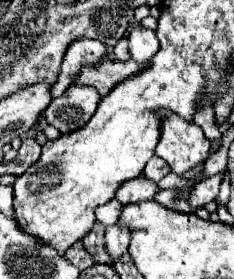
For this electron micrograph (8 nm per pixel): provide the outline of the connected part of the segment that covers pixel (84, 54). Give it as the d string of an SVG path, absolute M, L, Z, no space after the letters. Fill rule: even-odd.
M80 38L76 42L70 44L60 76L56 80L56 84L52 86L52 96L58 98L80 74L80 70L84 66L96 66L100 64L100 60L106 58L106 48L104 44L100 44L98 40L90 40L90 38Z

